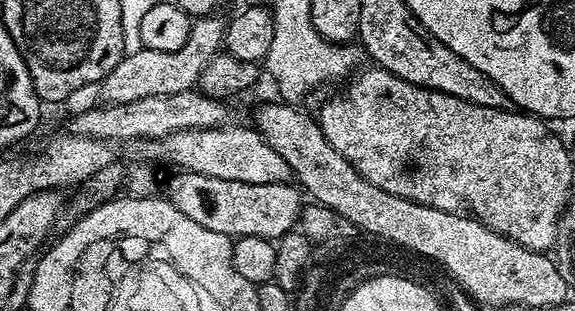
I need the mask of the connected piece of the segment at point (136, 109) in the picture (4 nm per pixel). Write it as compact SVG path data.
M196 88L188 89L175 95L151 95L147 99L135 99L135 103L110 105L108 103L89 107L86 113L81 113L70 123L68 132L79 137L97 137L101 141L118 143L129 141L136 143L142 139L160 139L175 131L188 129L216 129L224 126L224 100L209 97Z

